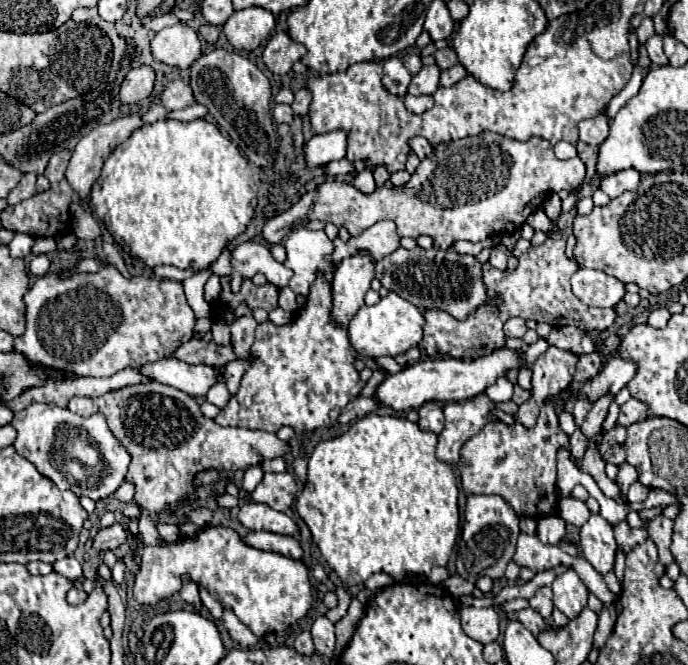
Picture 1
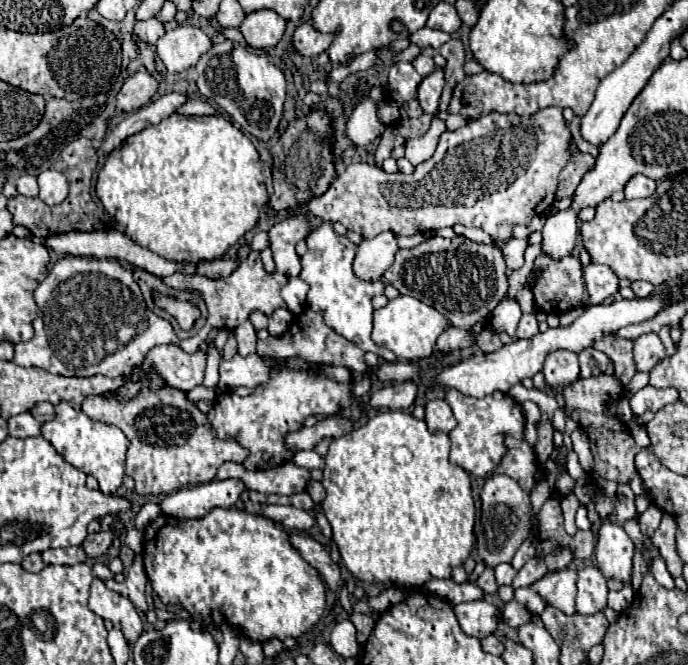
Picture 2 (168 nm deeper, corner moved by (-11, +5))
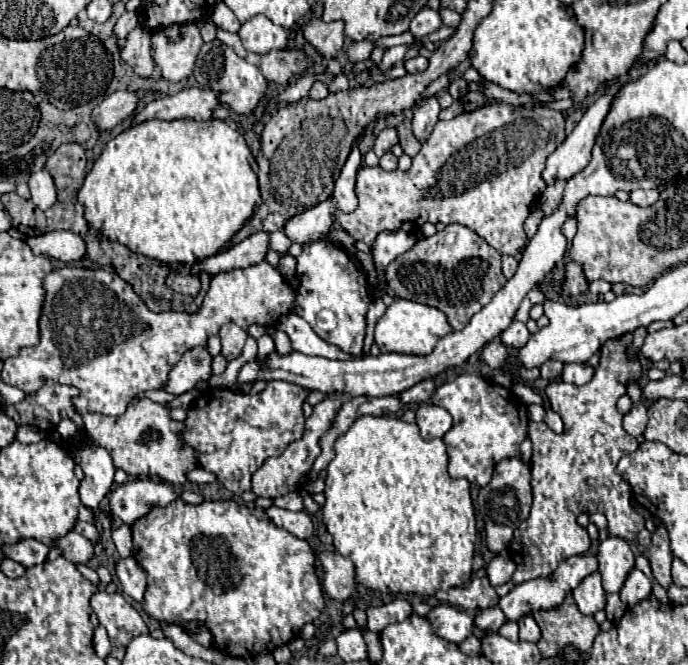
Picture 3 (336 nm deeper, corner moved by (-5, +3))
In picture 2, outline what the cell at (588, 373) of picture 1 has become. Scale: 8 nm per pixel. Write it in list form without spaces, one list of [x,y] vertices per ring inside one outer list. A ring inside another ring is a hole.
[[[584,349],[580,355],[578,355],[578,361],[580,361],[580,377],[592,377],[592,375],[598,375],[598,373],[604,373],[610,359],[598,351],[598,349]]]

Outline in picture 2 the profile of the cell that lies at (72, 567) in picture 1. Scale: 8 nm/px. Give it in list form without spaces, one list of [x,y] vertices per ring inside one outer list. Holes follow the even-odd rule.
[[[80,547],[46,549],[40,553],[44,563],[52,563],[52,565],[76,565],[76,563],[84,563],[87,555]]]

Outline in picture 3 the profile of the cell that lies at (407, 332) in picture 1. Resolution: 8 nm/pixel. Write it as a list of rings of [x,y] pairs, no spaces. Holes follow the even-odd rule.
[[[394,299],[394,303],[386,309],[386,313],[376,323],[374,341],[382,353],[406,353],[406,355],[428,355],[432,353],[434,345],[440,337],[450,333],[452,327],[448,325],[448,319],[442,311],[406,301],[406,299]]]

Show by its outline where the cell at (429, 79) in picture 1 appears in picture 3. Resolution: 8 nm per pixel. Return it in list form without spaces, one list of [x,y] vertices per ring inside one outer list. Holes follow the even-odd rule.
[[[430,97],[426,99],[422,105],[418,105],[414,109],[414,117],[412,117],[412,129],[414,129],[414,135],[424,141],[430,131],[434,129],[434,125],[438,123],[438,115],[440,115],[440,105],[438,105],[438,99],[436,97]]]

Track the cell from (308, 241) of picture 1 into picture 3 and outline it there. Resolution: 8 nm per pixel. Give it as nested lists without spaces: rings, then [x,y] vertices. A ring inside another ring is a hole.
[[[316,241],[304,247],[298,257],[296,275],[300,287],[294,299],[294,311],[310,323],[314,333],[340,349],[358,355],[364,345],[364,315],[374,301],[374,291],[368,287],[364,273],[358,273],[350,257],[330,241]]]

